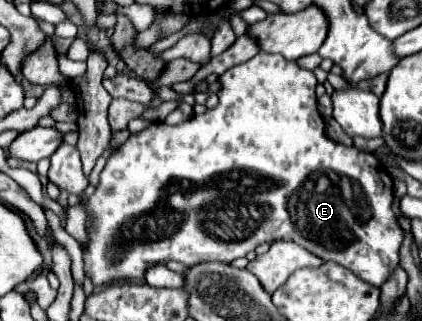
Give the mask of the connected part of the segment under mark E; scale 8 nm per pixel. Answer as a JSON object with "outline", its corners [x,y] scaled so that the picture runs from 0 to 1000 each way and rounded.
{"outline":[[[614,162],[595,187],[562,199],[543,212],[533,231],[519,237],[524,280],[514,287],[519,324],[505,343],[491,343],[486,355],[457,361],[438,374],[434,386],[400,393],[391,380],[363,380],[348,399],[320,411],[306,424],[306,436],[273,474],[263,480],[254,517],[239,536],[239,567],[225,592],[225,604],[211,611],[211,660],[230,679],[230,723],[211,729],[211,773],[201,785],[201,847],[216,860],[225,891],[268,879],[268,872],[310,872],[310,866],[339,866],[344,841],[363,822],[391,822],[400,810],[429,816],[438,835],[453,835],[476,816],[528,816],[547,822],[557,804],[581,798],[585,785],[604,779],[614,760],[647,760],[656,748],[690,748],[704,754],[709,766],[727,773],[746,798],[761,798],[770,816],[799,816],[846,860],[855,860],[865,879],[889,885],[903,897],[922,860],[936,847],[945,829],[945,773],[960,748],[955,717],[941,698],[936,660],[927,654],[931,636],[931,567],[927,548],[912,536],[903,505],[889,492],[879,474],[855,474],[841,455],[818,455],[803,442],[789,442],[770,417],[770,380],[751,343],[751,299],[746,299],[746,268],[751,243],[742,224],[718,218],[704,206],[694,187],[675,187],[661,168],[637,168],[637,162]]]}

